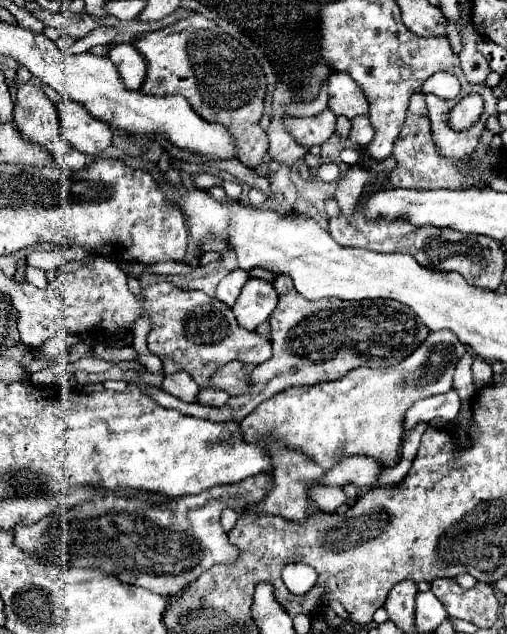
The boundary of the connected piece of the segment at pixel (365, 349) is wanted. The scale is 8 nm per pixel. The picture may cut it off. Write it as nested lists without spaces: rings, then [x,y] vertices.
[[[278,275],[274,279],[274,287],[278,291],[278,305],[276,305],[276,313],[270,315],[270,341],[274,347],[274,355],[256,365],[254,371],[250,373],[250,383],[248,383],[248,393],[244,395],[232,395],[228,399],[228,403],[224,407],[204,407],[198,403],[184,403],[178,397],[172,397],[168,393],[164,393],[162,389],[144,383],[142,379],[134,379],[130,383],[140,385],[140,389],[152,397],[156,403],[160,403],[162,407],[168,409],[178,409],[184,415],[192,415],[192,417],[200,417],[200,419],[208,419],[208,421],[242,421],[246,415],[250,415],[262,401],[266,401],[270,395],[286,389],[286,387],[294,387],[294,385],[316,385],[316,383],[324,383],[324,381],[336,381],[340,377],[344,377],[348,371],[356,369],[356,367],[390,367],[400,363],[402,359],[406,359],[408,355],[412,355],[412,351],[416,351],[420,347],[420,343],[428,337],[428,327],[424,327],[420,323],[420,319],[402,303],[398,301],[388,301],[388,299],[378,299],[378,301],[364,301],[364,303],[352,303],[352,301],[342,301],[342,299],[318,299],[318,301],[308,301],[304,299],[296,287],[292,285],[292,279],[288,279],[288,275]]]

